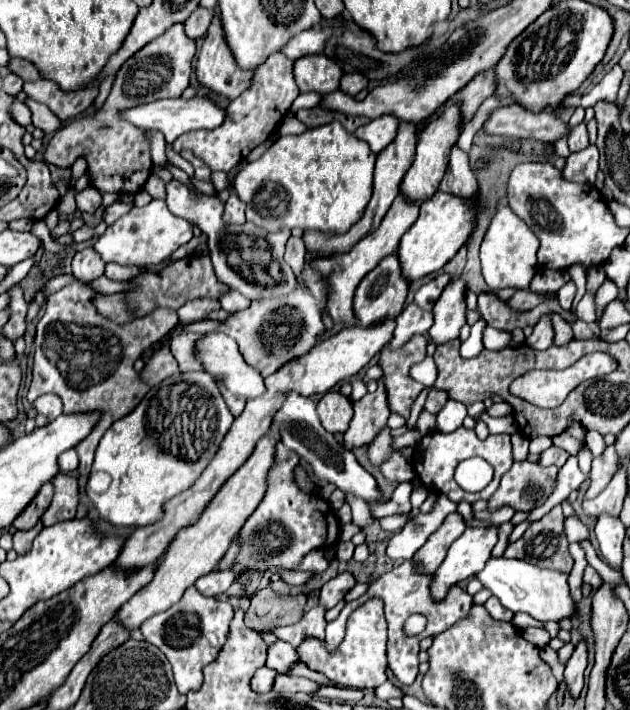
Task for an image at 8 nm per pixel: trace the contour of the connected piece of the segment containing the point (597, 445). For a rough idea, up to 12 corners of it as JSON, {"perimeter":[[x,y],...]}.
{"perimeter":[[588,431],[585,442],[593,457],[601,455],[606,447],[603,436]]}

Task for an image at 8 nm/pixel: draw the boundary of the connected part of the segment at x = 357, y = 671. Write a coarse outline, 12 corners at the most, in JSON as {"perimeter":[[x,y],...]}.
{"perimeter":[[373,597],[355,609],[339,653],[307,639],[299,659],[343,687],[387,681],[387,621]]}

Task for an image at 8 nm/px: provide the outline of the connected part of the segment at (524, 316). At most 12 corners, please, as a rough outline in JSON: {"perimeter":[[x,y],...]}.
{"perimeter":[[493,293],[479,295],[479,313],[487,325],[511,333],[537,325],[557,307],[539,305],[517,313]]}

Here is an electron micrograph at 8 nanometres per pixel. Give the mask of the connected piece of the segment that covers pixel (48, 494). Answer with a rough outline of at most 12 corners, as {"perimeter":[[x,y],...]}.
{"perimeter":[[43,485],[39,497],[15,519],[17,531],[35,527],[51,505],[53,485]]}

